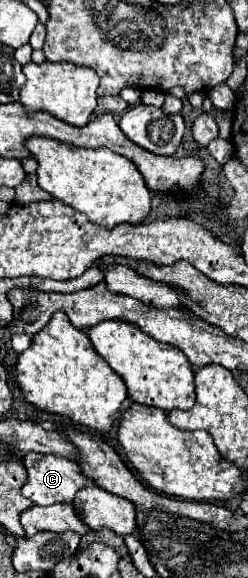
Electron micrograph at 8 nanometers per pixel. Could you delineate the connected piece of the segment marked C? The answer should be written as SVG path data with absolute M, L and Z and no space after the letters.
M27 453L27 457L23 457L23 465L27 467L29 479L21 493L35 505L73 501L77 491L93 483L83 475L81 465L73 459Z

